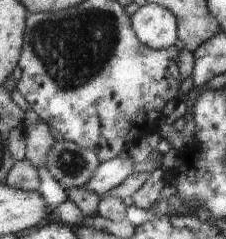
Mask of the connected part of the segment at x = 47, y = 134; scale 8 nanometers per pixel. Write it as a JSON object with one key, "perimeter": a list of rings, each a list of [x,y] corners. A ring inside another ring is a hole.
{"perimeter":[[[43,121],[25,126],[23,133],[26,137],[26,158],[36,167],[45,167],[47,153],[56,140],[51,135],[51,127]]]}

